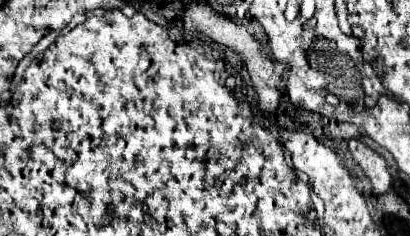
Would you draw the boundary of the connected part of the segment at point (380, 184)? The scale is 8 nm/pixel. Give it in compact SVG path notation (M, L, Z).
M359 139L349 141L349 151L351 151L353 159L361 165L361 169L369 175L369 179L373 183L373 191L387 193L387 189L391 185L391 175L389 175L385 159L379 153L375 153L373 149L369 149L365 143L361 143Z

